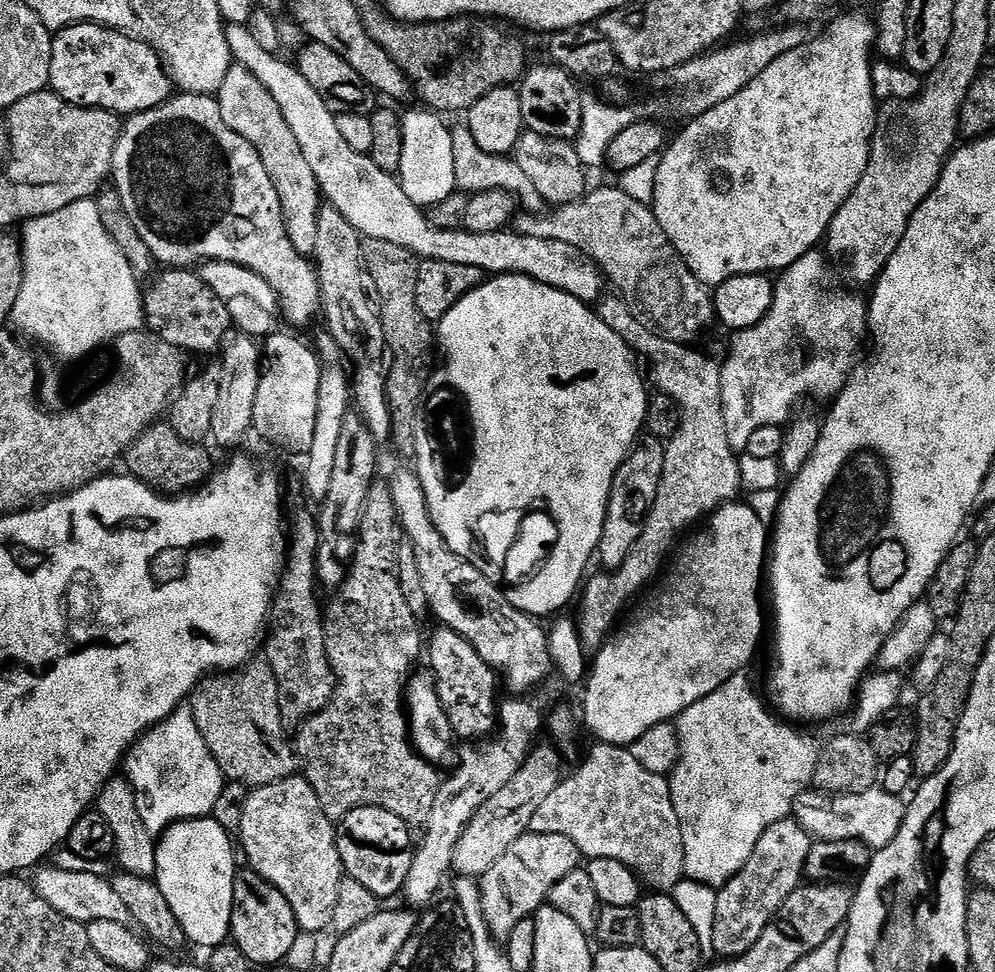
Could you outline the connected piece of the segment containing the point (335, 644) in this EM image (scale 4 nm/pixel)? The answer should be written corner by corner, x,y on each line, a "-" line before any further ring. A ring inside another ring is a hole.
376,482
371,486
364,504
364,511
360,516
358,523
354,554
350,559
347,567
343,585
339,589
338,595
330,604
325,607
325,622
324,622
324,645
327,648
328,662
333,670
333,673
338,681
336,691
332,693
332,700
322,711
317,712
314,716
309,716
307,720
299,725
296,740
294,736
294,751
298,757
299,763
302,765
302,775
305,780
310,782
310,786
314,786
314,794
318,794
318,802
322,806
322,810
333,822
338,822
346,814
350,814
350,810
361,808
362,806
378,806
382,810
390,810
390,814
400,817
401,820
411,821
411,816
420,816
427,818
432,812
434,806
434,798
436,792
440,789
442,776
435,772
433,765
425,760
419,752
416,751
410,739
410,720
405,714
406,710
406,687
409,678
411,677
412,663
416,659
421,659
424,648
424,638
420,636
420,628
416,622
414,612
404,596
404,592
400,586
398,576
396,574
396,554
395,545
398,538
401,537
400,521
397,518
397,512
394,510
393,498
389,494
387,483

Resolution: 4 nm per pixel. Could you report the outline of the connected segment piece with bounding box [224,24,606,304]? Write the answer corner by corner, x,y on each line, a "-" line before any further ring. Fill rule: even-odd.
228,24
224,30
227,51
232,51
232,56
239,67
245,68
278,102
278,110
282,110
282,118
286,118
286,126
294,130
294,138
298,138
298,146
302,146
302,154
306,154
306,162
310,162
310,170
314,170
314,178
318,182
323,199
329,205
335,207
361,237
384,240
411,252
417,259
457,263
460,266
475,266
485,272
485,275
517,275
528,276
532,280
542,282
552,289
562,290
572,297
578,298
587,304
597,303
602,297
603,288
606,288
603,271
599,270
593,257
588,257
576,246
569,242
560,242
557,239
535,238
530,235
519,235
514,230
499,229
492,233
470,233
459,228
457,230
437,229
429,223
425,211
411,202
406,196
402,184
395,175
390,175
380,170
367,154
355,153
346,144
336,125
336,116
315,94
308,96
292,96
292,88
284,84
284,80
300,80
300,69
295,63
280,60
279,55
267,53
262,50
260,43
254,39
247,24

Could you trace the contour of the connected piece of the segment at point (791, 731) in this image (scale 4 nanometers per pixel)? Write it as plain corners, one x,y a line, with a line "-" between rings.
744,674
731,676
725,684
718,686
718,690
714,690
714,694
706,694
706,698
694,702
694,706
690,706
674,721
674,727
680,739
680,757
676,767
670,773
670,783
674,810
678,814
682,842
684,843
684,874
689,880
696,880
698,883
711,886
723,886
730,878
734,878
738,874
738,870
742,870
742,866
746,866
750,854
754,854
754,846
758,846
758,838
762,838
764,831
770,826
774,826
774,822
787,820
792,816
792,808
796,805
800,793
812,784
812,775
818,759
815,738
807,736
804,732
799,732
796,729
799,727
795,723
773,715
769,705
767,703
764,705
760,701
759,694
752,689
752,684
746,677
747,675

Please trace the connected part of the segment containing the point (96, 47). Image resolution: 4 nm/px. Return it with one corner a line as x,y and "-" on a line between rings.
74,24
70,28
61,28
55,33
52,41
52,57
50,58
50,78
48,83
51,91
61,96
68,104
77,104
80,108
101,108
107,112
115,112
121,118
135,116
137,112
145,112
151,108
162,106
173,95
174,85
171,76
168,75
167,68
164,67
164,61
152,47
143,44
141,40
136,39
131,34
117,32
114,28
106,28
103,24

